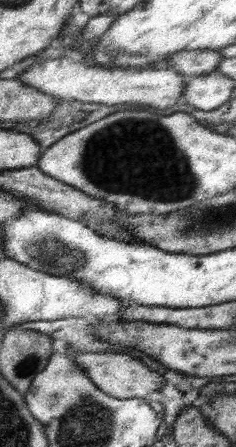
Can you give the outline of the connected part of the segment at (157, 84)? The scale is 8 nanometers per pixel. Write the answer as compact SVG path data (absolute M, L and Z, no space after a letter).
M36 56L26 60L26 69L20 72L17 82L37 88L64 101L98 102L98 104L148 104L156 108L168 108L180 104L186 78L171 68L102 67L84 61L73 62L66 57L38 61Z

